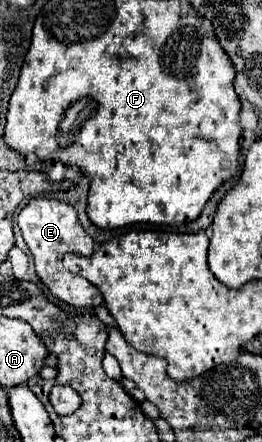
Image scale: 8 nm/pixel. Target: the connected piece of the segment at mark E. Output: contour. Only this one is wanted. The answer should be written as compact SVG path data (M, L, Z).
M47 197L31 199L19 211L17 223L19 223L23 239L25 239L29 251L33 255L37 275L41 277L41 281L49 287L49 291L57 299L61 299L61 301L65 301L69 305L75 305L75 307L95 307L95 305L103 303L103 297L101 297L99 289L93 283L89 283L83 277L73 275L61 263L63 255L69 253L69 251L71 253L79 253L79 255L91 255L93 247L95 247L93 239L87 235L87 231L79 223L77 211L75 211L75 207L71 203L57 201L57 199L47 199Z

